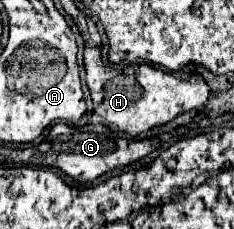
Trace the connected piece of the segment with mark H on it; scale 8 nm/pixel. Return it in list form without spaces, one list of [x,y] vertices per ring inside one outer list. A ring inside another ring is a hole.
[[[86,17],[86,31],[90,37],[90,45],[84,49],[84,69],[86,69],[86,85],[90,89],[94,111],[110,125],[118,127],[120,131],[136,137],[148,129],[154,129],[158,125],[166,125],[180,113],[186,113],[190,109],[198,109],[206,103],[210,91],[206,81],[200,75],[194,75],[190,79],[178,79],[170,73],[164,73],[152,65],[140,65],[138,83],[130,81],[130,77],[116,77],[112,75],[110,67],[104,65],[100,59],[100,33],[96,29],[96,23],[92,23],[90,17]]]

